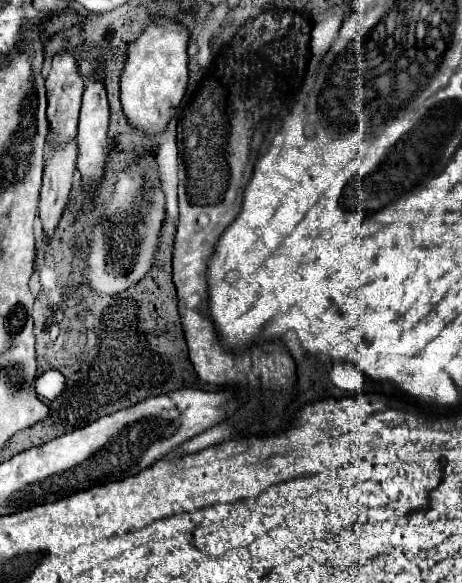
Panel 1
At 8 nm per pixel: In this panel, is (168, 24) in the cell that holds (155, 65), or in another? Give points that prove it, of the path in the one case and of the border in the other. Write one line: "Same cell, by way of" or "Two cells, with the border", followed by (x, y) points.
Same cell, by way of (165, 48)

